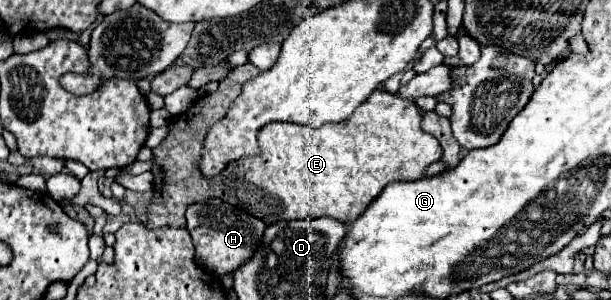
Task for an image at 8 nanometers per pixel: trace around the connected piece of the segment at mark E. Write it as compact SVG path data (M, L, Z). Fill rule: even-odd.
M250 62L236 66L220 80L216 92L200 96L176 122L172 120L170 134L154 148L154 200L148 206L150 228L184 226L186 206L206 198L222 198L262 218L266 224L320 216L354 222L390 182L418 180L424 176L428 164L442 158L438 140L420 128L422 110L418 110L414 100L380 88L344 122L330 122L316 130L290 122L270 122L262 126L258 130L258 156L234 160L218 176L204 178L200 172L200 150L206 132L226 116L228 108L242 92L242 86L256 74L260 74L260 70ZM256 188L264 190L268 198L254 198L260 196Z

